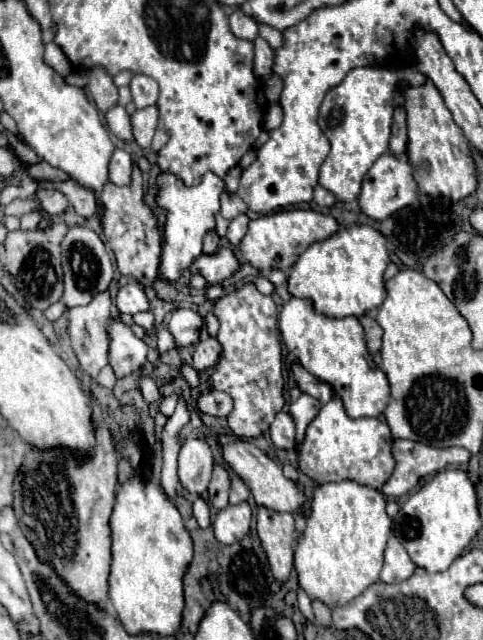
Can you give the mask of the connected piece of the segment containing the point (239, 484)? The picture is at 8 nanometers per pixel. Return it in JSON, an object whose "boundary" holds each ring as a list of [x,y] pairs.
{"boundary":[[[231,475],[231,493],[229,493],[229,503],[231,505],[237,505],[237,503],[243,503],[249,499],[249,489],[247,485],[237,477],[237,475]]]}

